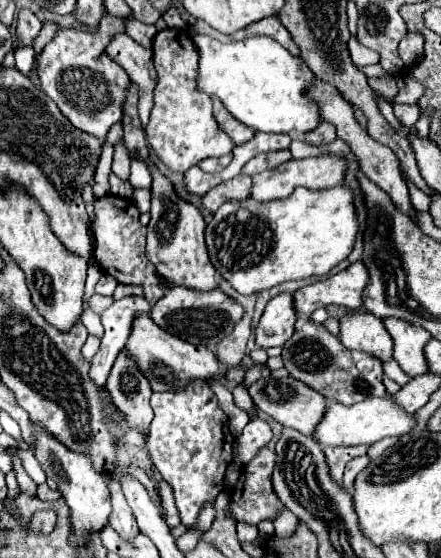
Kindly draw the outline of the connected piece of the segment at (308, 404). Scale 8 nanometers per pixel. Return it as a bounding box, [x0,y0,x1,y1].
[249,376,327,436]

